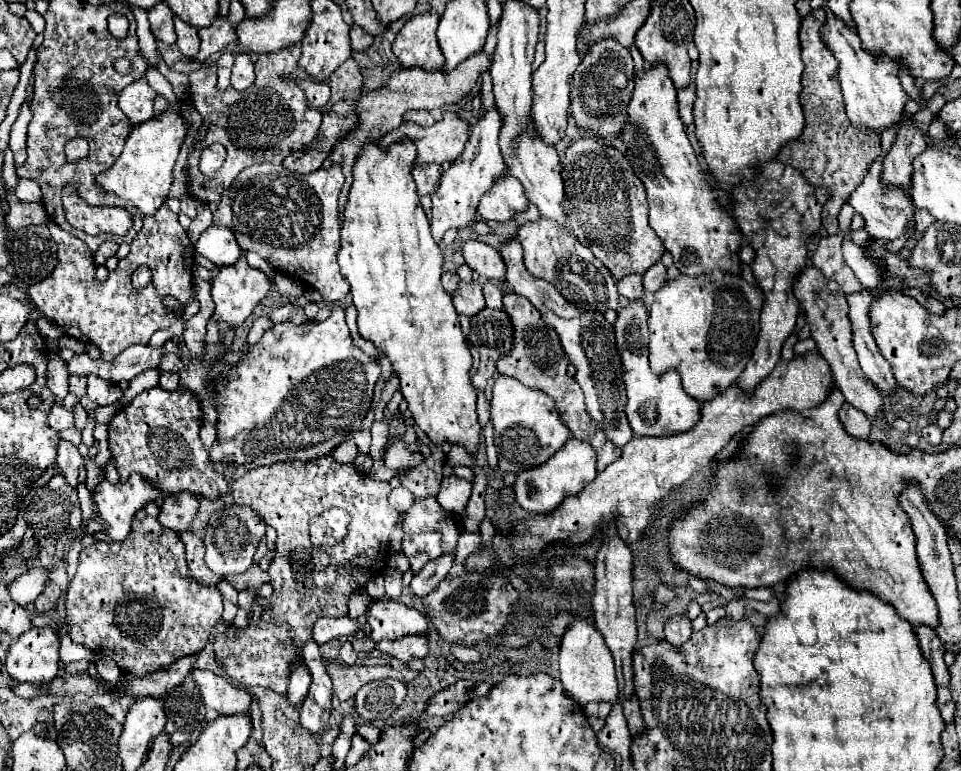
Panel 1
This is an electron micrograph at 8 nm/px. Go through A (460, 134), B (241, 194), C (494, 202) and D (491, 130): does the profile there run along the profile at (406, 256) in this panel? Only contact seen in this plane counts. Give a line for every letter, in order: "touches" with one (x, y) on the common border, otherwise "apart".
A: touches (399, 140)
B: touches (337, 258)
C: apart
D: touches (431, 233)

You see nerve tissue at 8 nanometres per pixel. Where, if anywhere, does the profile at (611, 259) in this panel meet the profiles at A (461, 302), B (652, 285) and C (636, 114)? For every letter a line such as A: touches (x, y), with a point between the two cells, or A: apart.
A: apart
B: touches (652, 264)
C: touches (647, 202)

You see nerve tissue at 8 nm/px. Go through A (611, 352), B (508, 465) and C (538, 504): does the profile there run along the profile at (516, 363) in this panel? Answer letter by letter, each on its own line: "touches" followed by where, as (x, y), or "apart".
A: touches (542, 321)
B: touches (546, 394)
C: touches (590, 446)

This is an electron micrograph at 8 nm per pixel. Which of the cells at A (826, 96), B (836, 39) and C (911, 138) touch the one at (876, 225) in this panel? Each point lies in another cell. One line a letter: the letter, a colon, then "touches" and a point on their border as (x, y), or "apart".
A: touches (868, 168)
B: touches (890, 127)
C: touches (883, 160)

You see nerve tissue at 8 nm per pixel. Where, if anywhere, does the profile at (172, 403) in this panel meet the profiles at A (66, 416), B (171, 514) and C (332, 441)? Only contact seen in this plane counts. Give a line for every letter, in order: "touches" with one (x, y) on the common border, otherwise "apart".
A: apart
B: touches (181, 492)
C: touches (210, 457)

